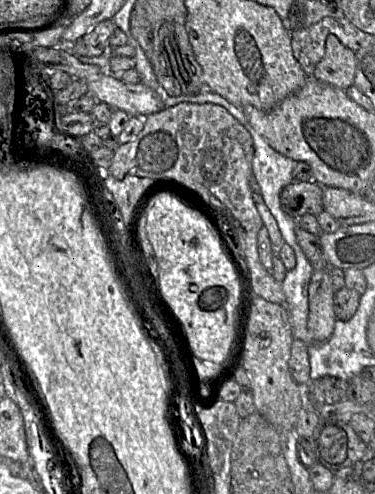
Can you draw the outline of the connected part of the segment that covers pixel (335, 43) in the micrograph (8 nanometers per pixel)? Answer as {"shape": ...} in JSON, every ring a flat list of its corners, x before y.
{"shape":[[329,35,325,42,325,54,311,77,345,90,354,84,355,70,355,52,344,46,336,36]]}

